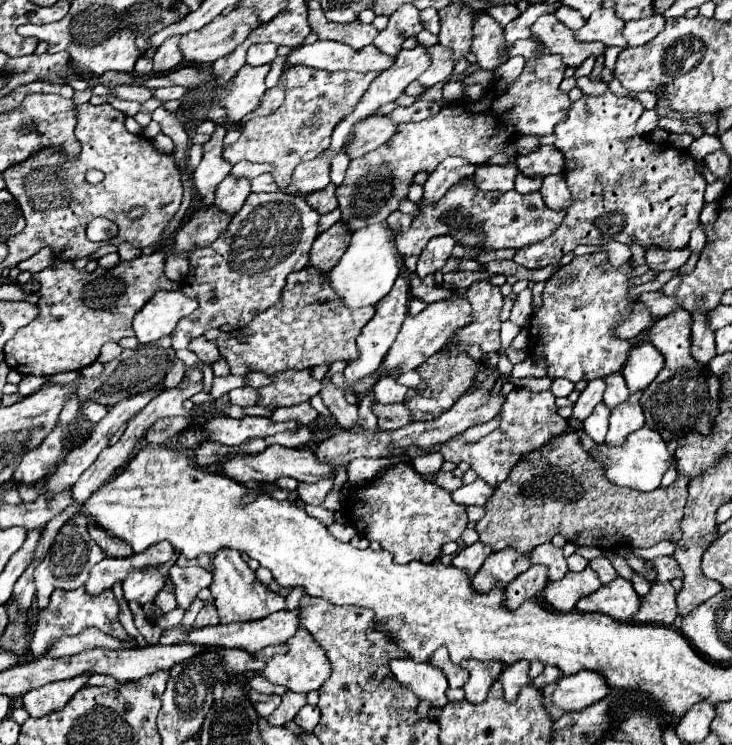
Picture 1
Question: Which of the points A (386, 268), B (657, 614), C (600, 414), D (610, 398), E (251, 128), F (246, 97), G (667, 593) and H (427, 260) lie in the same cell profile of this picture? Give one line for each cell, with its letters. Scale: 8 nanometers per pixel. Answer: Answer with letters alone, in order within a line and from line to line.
A
B G
C
D
E
F
H

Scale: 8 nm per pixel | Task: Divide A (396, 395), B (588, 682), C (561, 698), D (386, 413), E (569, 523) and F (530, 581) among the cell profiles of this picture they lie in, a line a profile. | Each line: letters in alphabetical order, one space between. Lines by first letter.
A
B C
D
E
F

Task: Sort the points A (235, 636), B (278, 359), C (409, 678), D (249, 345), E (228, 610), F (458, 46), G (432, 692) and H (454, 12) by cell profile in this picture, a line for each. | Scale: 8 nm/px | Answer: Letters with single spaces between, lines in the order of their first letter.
A
B D
C G
E
F H

